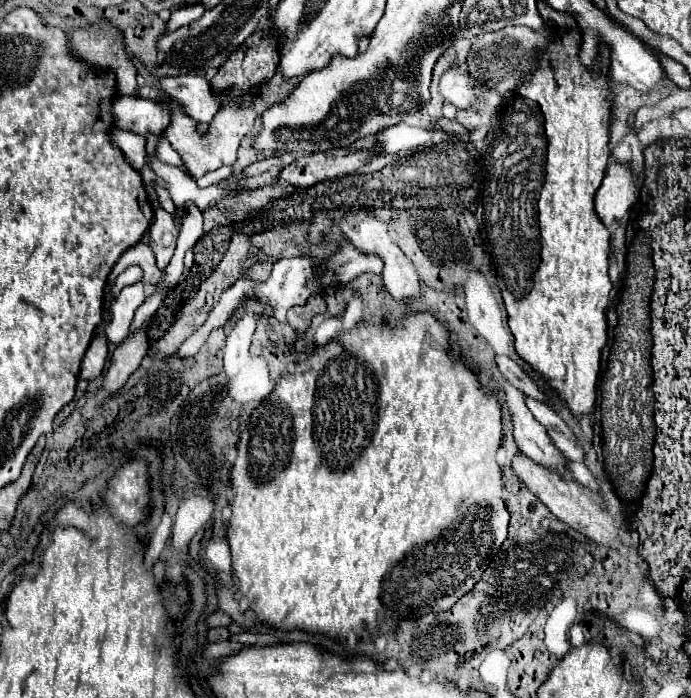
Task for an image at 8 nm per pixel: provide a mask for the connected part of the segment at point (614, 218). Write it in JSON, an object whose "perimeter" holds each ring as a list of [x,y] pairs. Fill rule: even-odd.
{"perimeter":[[[621,164],[609,166],[595,196],[595,212],[609,232],[613,232],[615,224],[627,214],[627,210],[635,202],[635,192],[637,184],[631,170]]]}

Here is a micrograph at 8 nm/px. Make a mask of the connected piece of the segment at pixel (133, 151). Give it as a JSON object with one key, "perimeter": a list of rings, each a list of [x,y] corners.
{"perimeter":[[[111,130],[109,136],[111,144],[115,144],[115,148],[123,152],[123,156],[129,160],[131,166],[133,162],[141,162],[141,166],[145,164],[145,140],[141,136],[125,130]]]}

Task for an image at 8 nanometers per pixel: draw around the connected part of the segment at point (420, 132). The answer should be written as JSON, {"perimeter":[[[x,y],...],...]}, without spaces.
{"perimeter":[[[401,122],[401,124],[387,126],[387,128],[379,130],[373,138],[375,138],[373,146],[371,146],[373,154],[387,156],[387,154],[401,154],[411,148],[425,146],[431,140],[431,132],[423,130],[423,128],[407,126]]]}

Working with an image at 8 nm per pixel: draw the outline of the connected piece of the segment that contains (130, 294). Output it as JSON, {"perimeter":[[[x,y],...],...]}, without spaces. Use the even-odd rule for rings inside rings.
{"perimeter":[[[143,284],[125,286],[117,300],[107,308],[109,320],[103,318],[103,322],[95,328],[95,336],[105,336],[109,344],[121,344],[129,334],[129,324],[133,320],[133,312],[145,302]]]}

